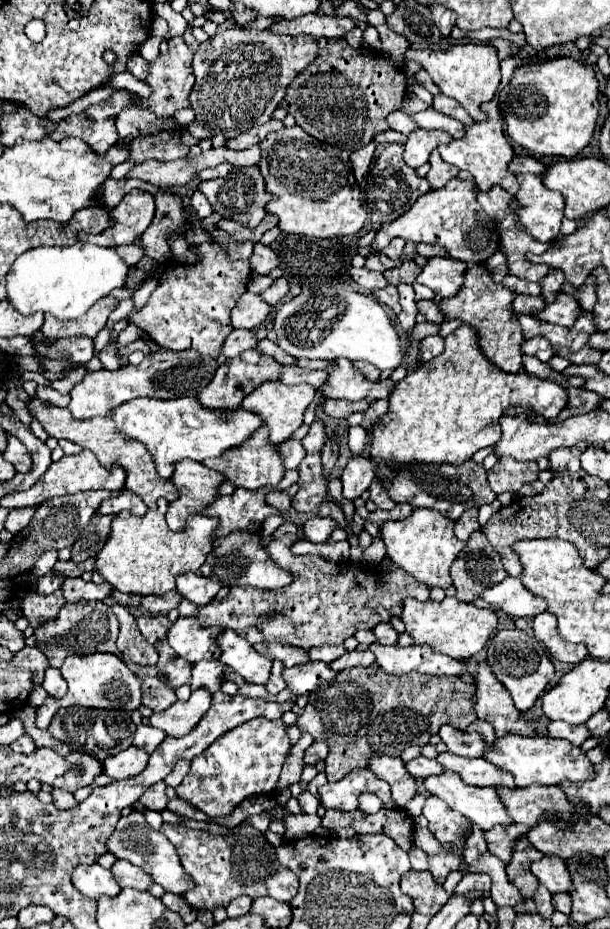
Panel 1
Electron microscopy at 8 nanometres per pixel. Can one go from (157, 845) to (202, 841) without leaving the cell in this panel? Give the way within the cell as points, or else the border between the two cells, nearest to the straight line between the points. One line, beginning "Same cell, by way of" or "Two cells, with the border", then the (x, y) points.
Two cells, with the border (161, 831), (168, 838), (168, 841), (171, 841), (171, 844), (174, 845), (179, 860), (183, 865), (183, 870), (185, 870), (192, 882)

